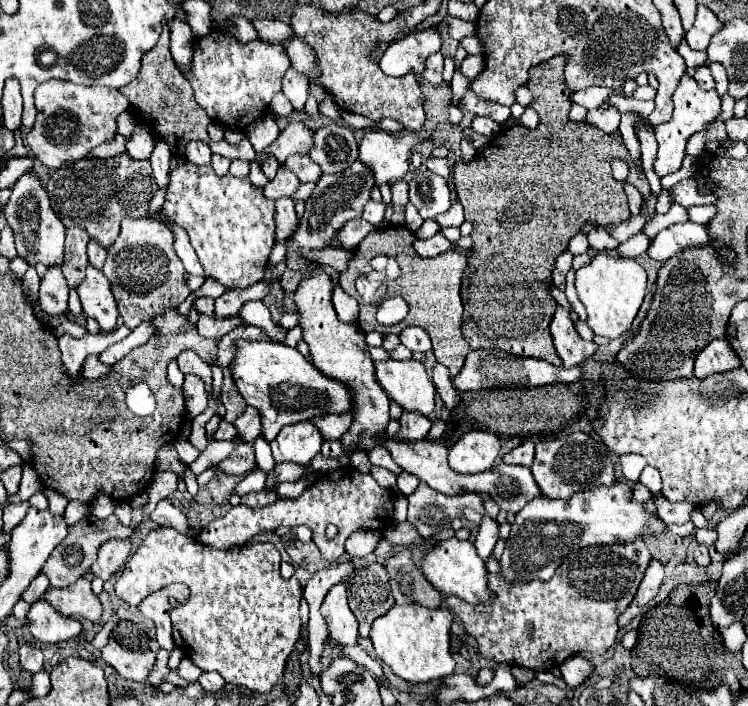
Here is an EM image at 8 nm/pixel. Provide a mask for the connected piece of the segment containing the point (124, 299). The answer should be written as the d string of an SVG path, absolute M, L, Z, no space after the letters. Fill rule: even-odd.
M149 217L123 219L121 233L107 249L107 259L101 271L111 283L119 315L129 329L135 329L143 321L149 321L153 315L163 313L169 307L177 307L191 293L185 283L185 269L173 251L171 231L157 219Z

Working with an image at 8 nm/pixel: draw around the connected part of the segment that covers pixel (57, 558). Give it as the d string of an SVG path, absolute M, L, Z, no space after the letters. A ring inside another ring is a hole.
M89 515L89 517L81 519L77 525L69 527L69 533L63 539L63 543L59 543L59 547L55 547L55 551L47 559L47 563L43 567L43 575L49 579L51 587L57 587L57 589L67 587L91 569L91 565L97 561L97 551L99 551L101 543L105 543L109 539L131 539L133 533L135 533L135 529L121 525L115 515L109 515L107 519L97 519L97 517Z

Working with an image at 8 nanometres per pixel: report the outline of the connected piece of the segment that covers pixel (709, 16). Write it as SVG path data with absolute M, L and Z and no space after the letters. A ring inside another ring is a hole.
M699 5L697 7L697 17L695 17L695 23L693 27L685 33L685 39L687 43L693 47L693 49L699 49L699 51L705 51L711 37L723 29L723 23L717 19L717 15L707 9L705 5Z

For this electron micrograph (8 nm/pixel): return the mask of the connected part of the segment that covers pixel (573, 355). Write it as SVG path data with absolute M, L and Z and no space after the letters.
M557 305L549 329L551 329L555 351L563 361L563 367L581 365L597 351L597 345L593 341L585 341L579 337L575 323L569 317L569 311L561 305Z

